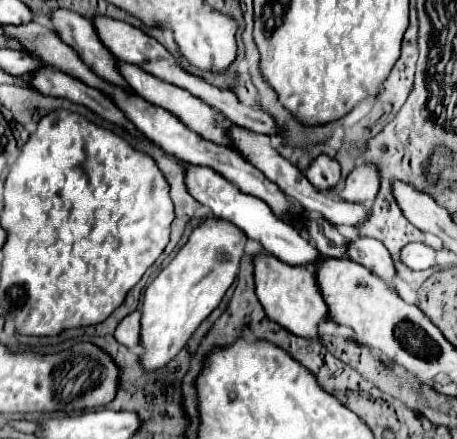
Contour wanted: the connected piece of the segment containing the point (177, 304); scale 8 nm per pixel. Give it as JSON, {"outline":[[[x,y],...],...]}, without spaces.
{"outline":[[[205,220],[189,242],[177,252],[167,268],[149,284],[143,294],[141,316],[141,366],[145,372],[157,372],[165,368],[187,344],[195,328],[219,306],[227,288],[233,284],[239,272],[239,260],[243,256],[247,236],[227,220]]]}

